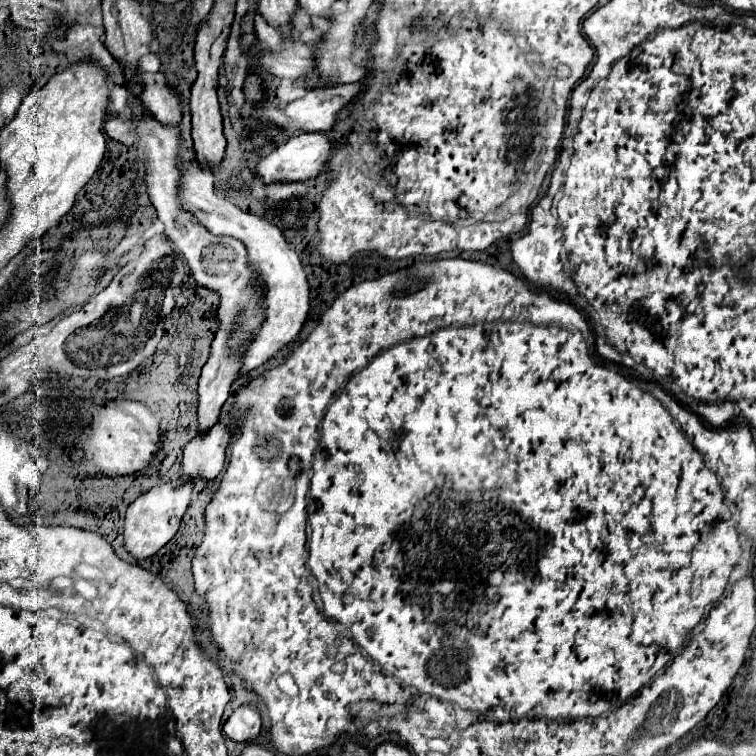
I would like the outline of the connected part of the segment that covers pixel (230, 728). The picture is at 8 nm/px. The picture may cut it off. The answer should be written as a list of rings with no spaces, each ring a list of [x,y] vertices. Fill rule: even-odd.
[[[253,706],[237,708],[223,728],[225,736],[239,744],[253,742],[259,736],[259,730],[261,730],[261,716],[259,710]]]

